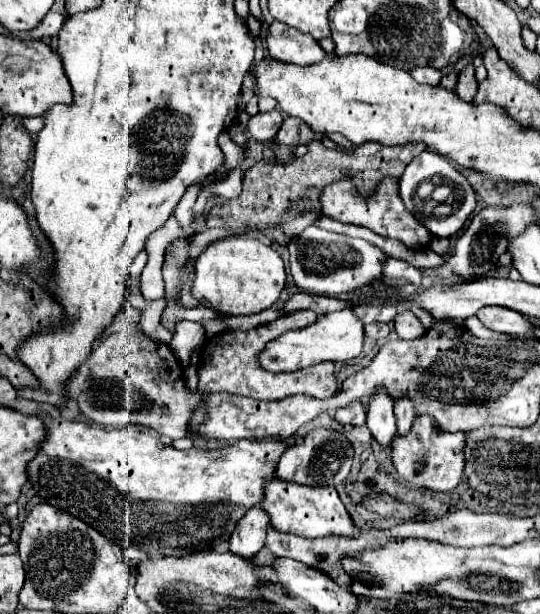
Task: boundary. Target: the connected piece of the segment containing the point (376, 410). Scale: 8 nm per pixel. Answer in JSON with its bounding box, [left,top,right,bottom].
[367,389,397,447]

